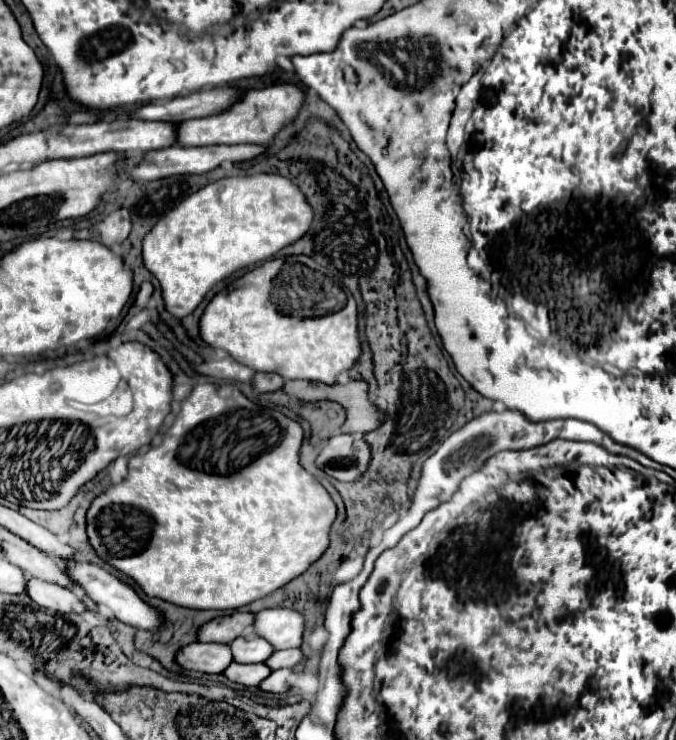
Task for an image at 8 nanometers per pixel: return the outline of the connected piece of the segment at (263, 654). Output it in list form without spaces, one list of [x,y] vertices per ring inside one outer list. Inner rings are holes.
[[[246,630],[242,636],[230,642],[230,650],[232,650],[232,660],[244,664],[264,662],[274,652],[274,648],[266,640],[258,638],[252,630]]]

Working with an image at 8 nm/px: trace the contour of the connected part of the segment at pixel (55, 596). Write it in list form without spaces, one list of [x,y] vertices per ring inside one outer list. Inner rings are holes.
[[[28,580],[26,594],[34,602],[38,602],[41,608],[56,610],[56,612],[70,612],[72,604],[78,600],[78,596],[72,590],[40,580]]]

